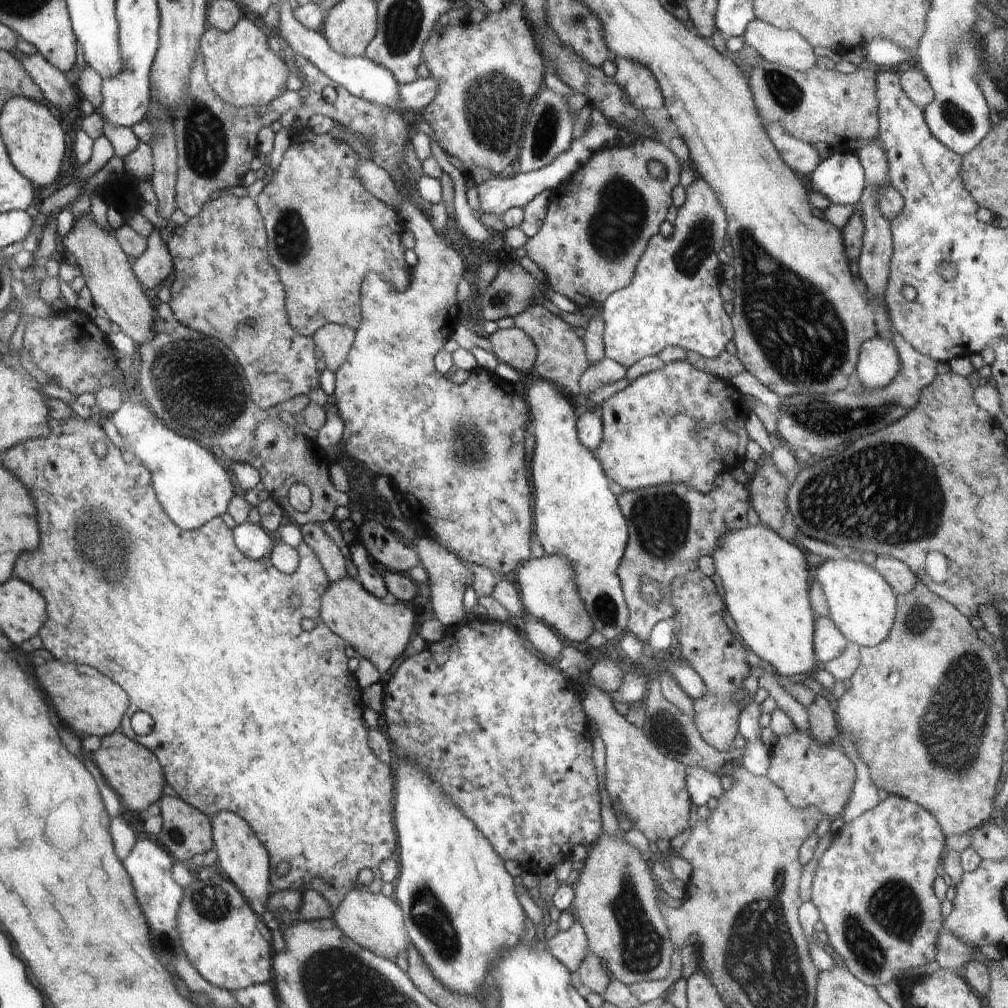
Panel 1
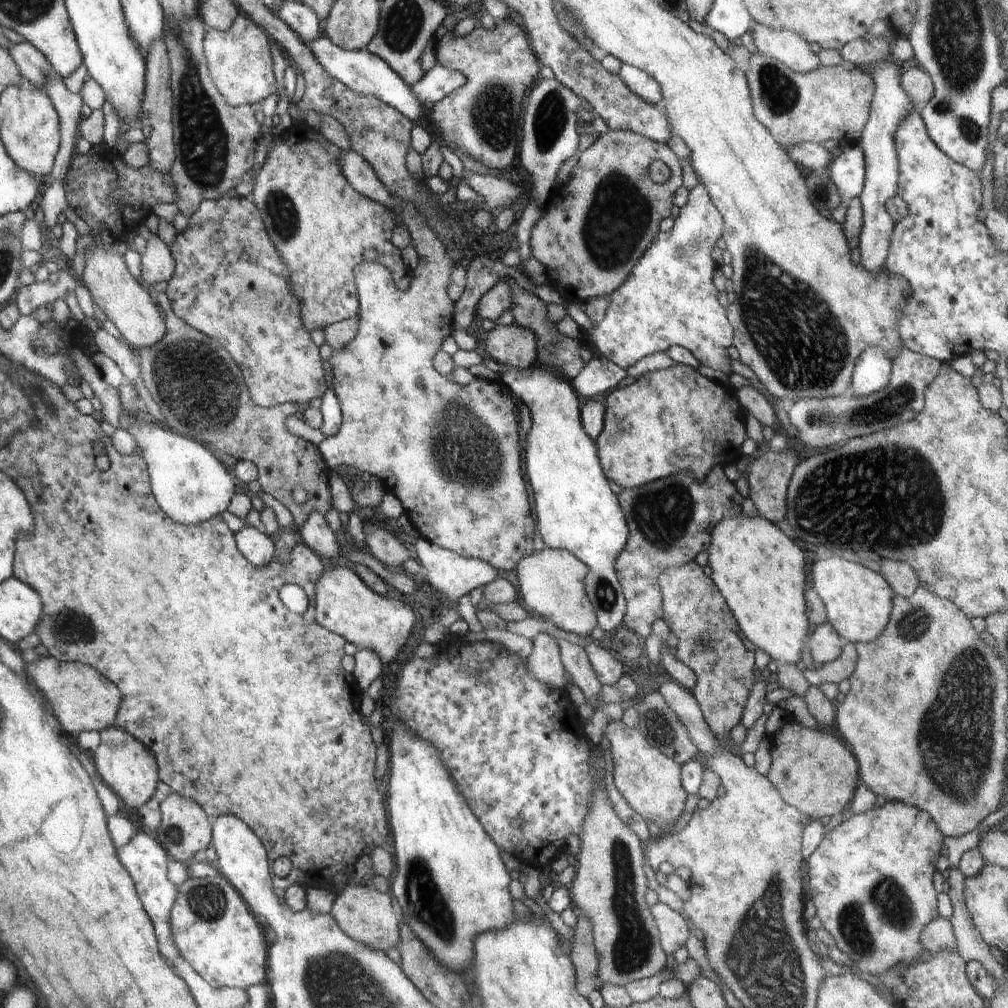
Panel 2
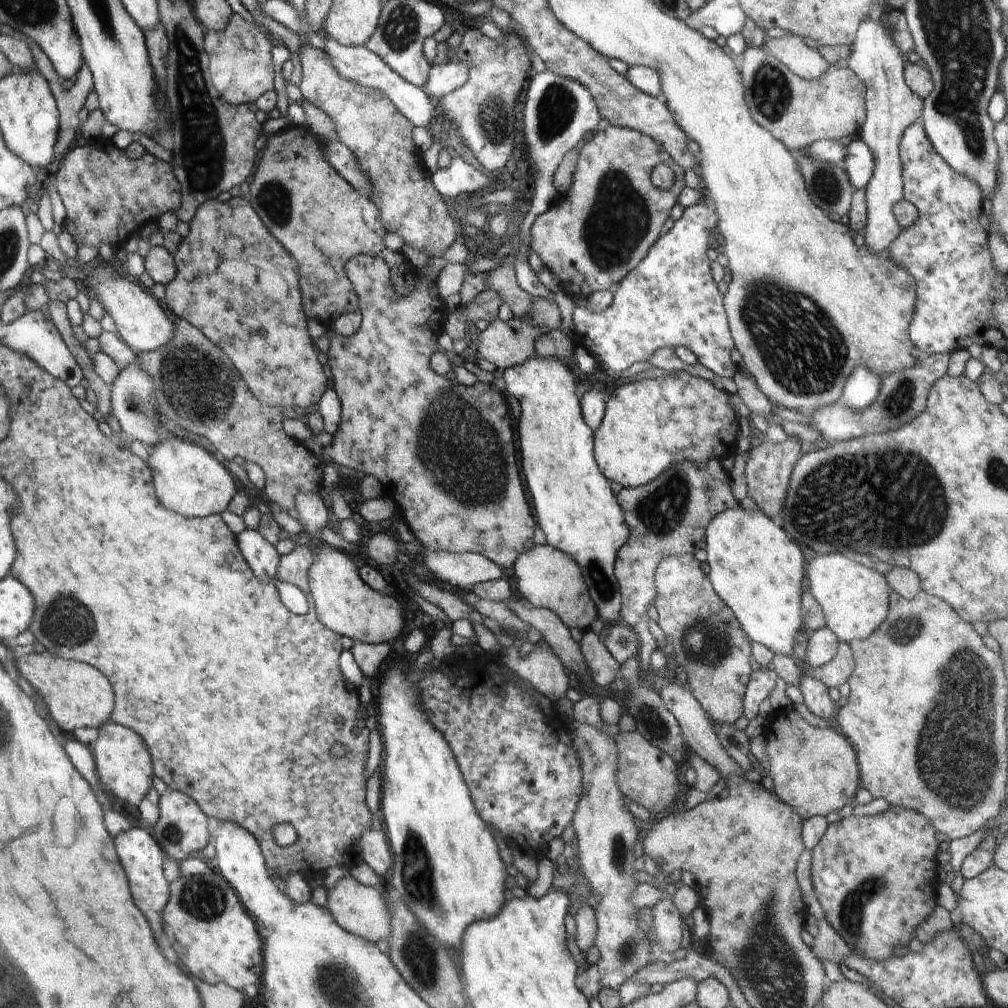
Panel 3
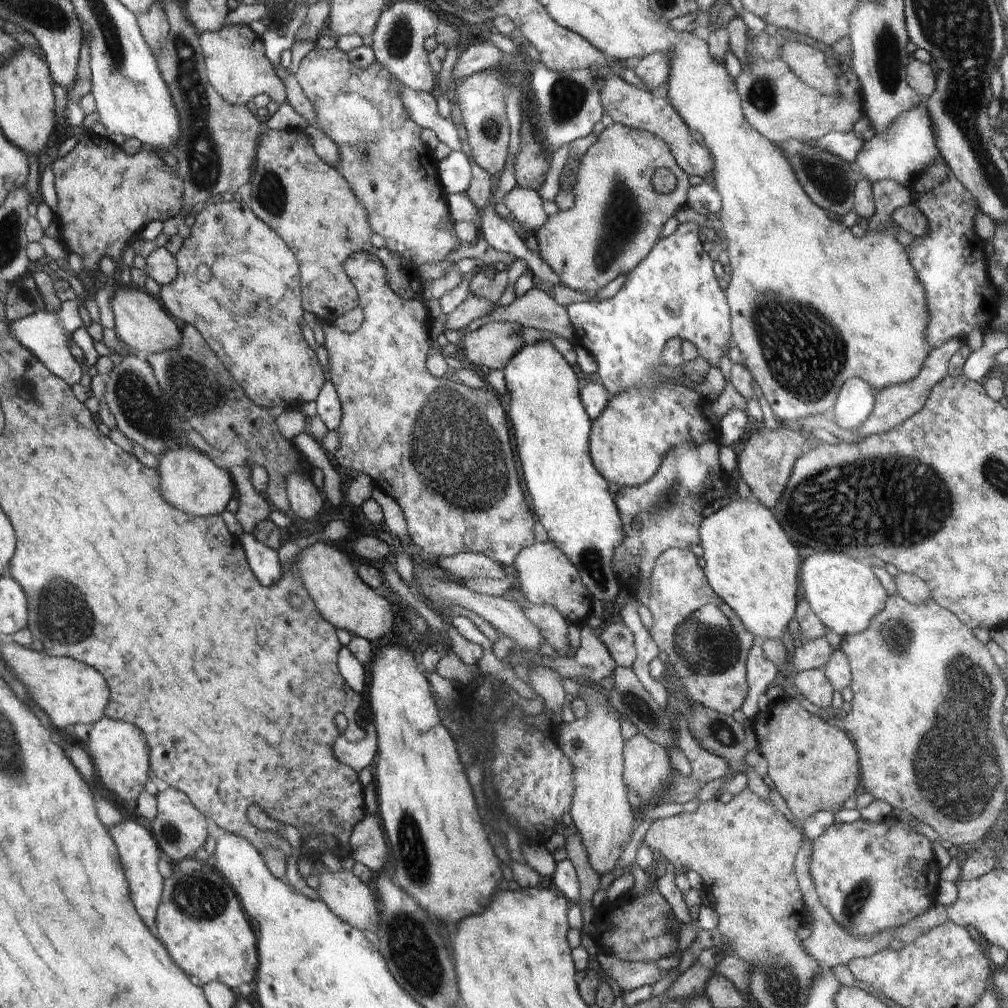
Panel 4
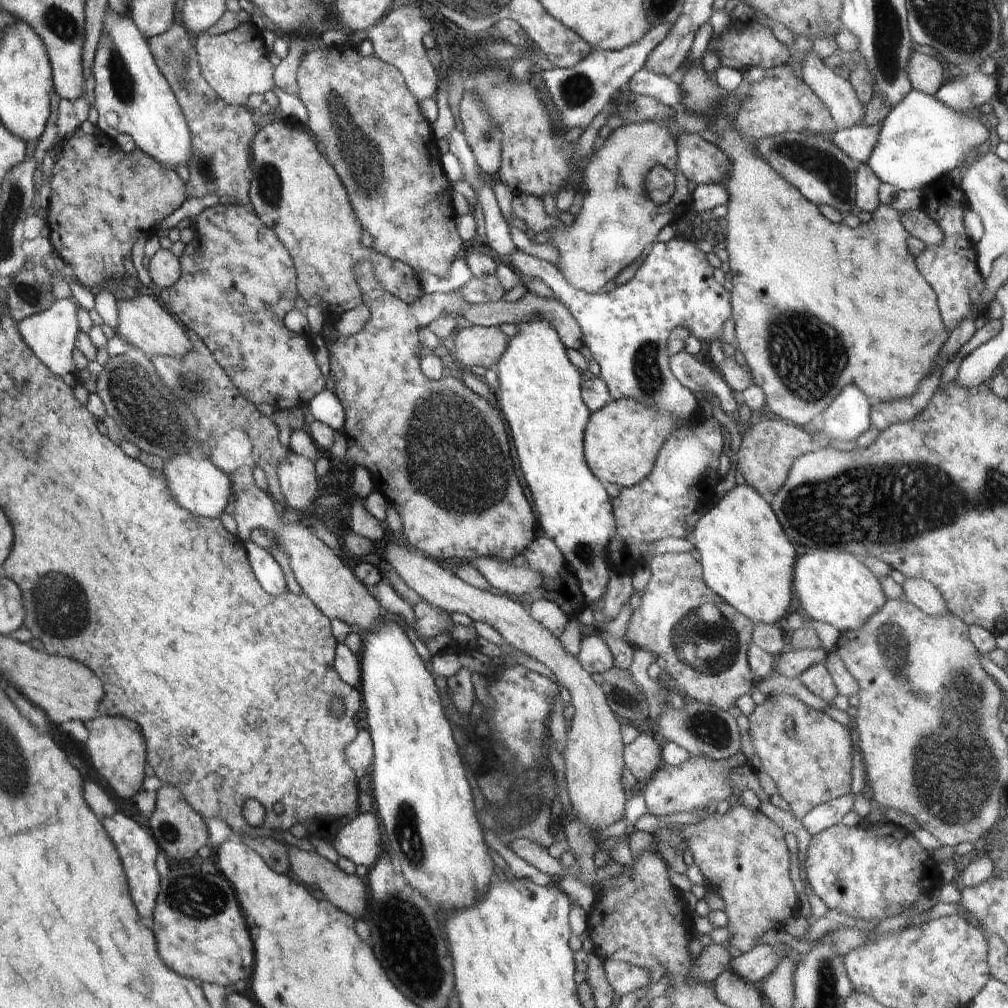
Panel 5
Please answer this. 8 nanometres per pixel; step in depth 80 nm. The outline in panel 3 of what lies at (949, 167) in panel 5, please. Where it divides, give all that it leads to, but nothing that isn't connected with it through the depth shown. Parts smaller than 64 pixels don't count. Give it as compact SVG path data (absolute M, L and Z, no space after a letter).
M856 138L847 145L843 167L850 184L857 190L864 190L875 170L875 158L861 138Z

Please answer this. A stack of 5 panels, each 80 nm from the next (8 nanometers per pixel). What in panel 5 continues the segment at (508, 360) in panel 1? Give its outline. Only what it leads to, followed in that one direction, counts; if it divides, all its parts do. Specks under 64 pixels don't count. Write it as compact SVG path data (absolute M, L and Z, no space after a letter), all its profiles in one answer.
M473 325L457 329L453 335L456 362L469 370L472 366L492 368L495 372L500 354L508 348L508 336L498 327Z

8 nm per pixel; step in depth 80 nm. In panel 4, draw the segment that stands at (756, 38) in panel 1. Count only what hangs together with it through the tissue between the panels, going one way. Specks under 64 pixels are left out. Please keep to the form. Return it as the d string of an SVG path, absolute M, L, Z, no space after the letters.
M788 40L780 45L780 59L807 86L816 88L820 94L838 96L838 78L826 65L823 50L796 40Z

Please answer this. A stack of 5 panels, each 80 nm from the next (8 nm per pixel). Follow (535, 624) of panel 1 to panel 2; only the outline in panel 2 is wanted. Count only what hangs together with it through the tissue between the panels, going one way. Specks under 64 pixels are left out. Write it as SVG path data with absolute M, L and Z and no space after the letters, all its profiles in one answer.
M540 632L532 641L533 651L524 659L529 669L539 681L564 689L567 684L564 678L565 668L557 640L548 633Z

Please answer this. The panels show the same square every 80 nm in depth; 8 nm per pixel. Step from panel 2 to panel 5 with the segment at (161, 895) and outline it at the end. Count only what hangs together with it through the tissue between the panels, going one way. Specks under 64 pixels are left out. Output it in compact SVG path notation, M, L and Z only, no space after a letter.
M120 812L104 820L104 826L108 826L108 834L112 834L112 838L116 838L116 846L120 846L120 858L124 858L124 870L128 870L128 882L132 882L132 898L136 898L136 906L140 906L140 916L148 920L152 918L158 886L162 882L155 868L158 846L144 828L140 828L132 818L122 816Z

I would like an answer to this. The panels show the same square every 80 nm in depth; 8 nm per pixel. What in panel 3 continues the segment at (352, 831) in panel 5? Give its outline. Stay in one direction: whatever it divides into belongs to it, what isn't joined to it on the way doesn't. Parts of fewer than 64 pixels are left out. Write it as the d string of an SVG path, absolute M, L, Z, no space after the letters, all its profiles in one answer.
M372 828L356 842L360 856L378 876L388 878L393 864L393 855L388 849L382 829Z

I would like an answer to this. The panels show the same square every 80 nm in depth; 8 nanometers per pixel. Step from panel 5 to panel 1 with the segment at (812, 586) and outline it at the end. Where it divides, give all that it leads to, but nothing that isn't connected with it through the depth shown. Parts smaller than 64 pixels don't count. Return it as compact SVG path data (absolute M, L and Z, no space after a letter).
M838 556L822 560L816 580L827 598L829 617L847 641L859 644L860 648L875 647L888 638L897 611L897 598L892 587L873 566Z

